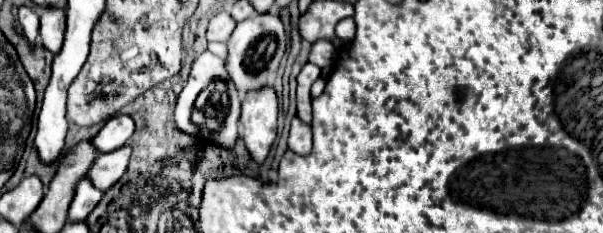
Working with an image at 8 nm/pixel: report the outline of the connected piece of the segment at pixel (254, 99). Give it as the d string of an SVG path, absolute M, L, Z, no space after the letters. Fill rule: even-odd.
M273 88L243 96L241 138L251 158L263 164L277 136L277 96Z

